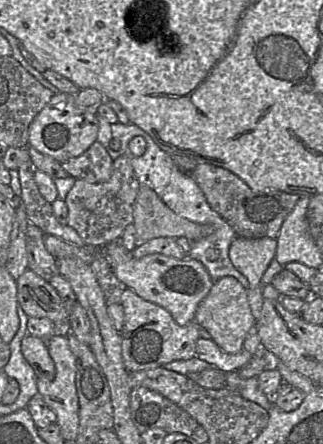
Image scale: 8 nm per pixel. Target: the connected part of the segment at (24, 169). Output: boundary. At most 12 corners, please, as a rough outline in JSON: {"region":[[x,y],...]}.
{"region":[[31,161],[18,168],[21,204],[30,223],[44,234],[78,246],[78,232],[61,224],[40,193]]}

